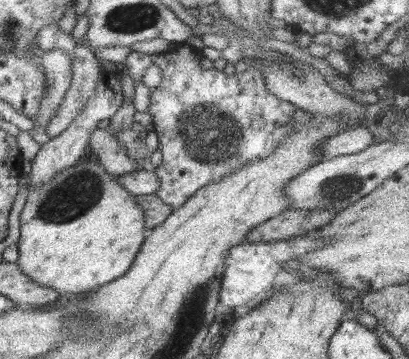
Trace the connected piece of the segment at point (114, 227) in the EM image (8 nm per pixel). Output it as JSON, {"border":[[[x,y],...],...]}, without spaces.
{"border":[[[86,156],[76,165],[59,171],[50,181],[29,185],[27,202],[20,213],[18,261],[20,271],[36,284],[50,288],[60,296],[84,295],[118,280],[133,265],[142,247],[146,229],[141,205],[117,182],[117,176],[108,173],[101,163]]]}

